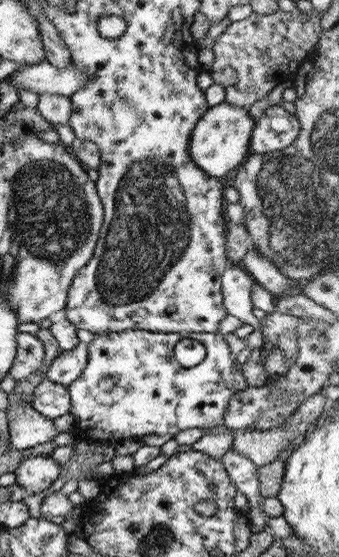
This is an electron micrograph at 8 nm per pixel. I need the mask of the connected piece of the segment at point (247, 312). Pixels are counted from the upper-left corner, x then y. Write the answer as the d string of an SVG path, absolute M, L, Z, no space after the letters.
M228 264L220 276L222 305L228 315L236 317L253 329L260 329L260 319L252 314L250 290L253 279L239 264Z

